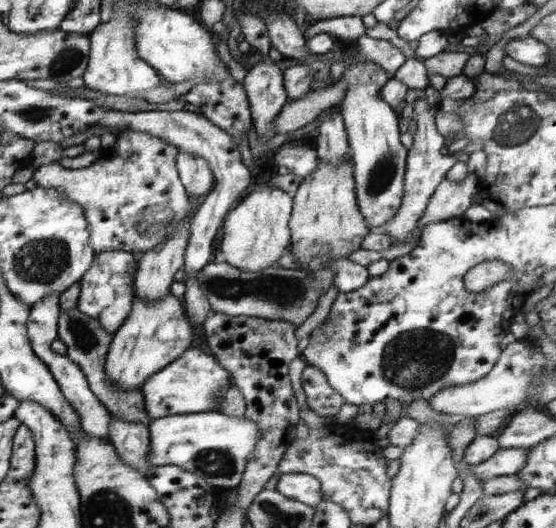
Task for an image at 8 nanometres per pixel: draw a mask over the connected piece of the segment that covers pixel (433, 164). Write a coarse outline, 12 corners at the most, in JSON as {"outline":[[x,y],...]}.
{"outline":[[425,89],[414,108],[417,132],[406,159],[397,215],[381,226],[392,244],[414,233],[459,156],[427,110]]}

